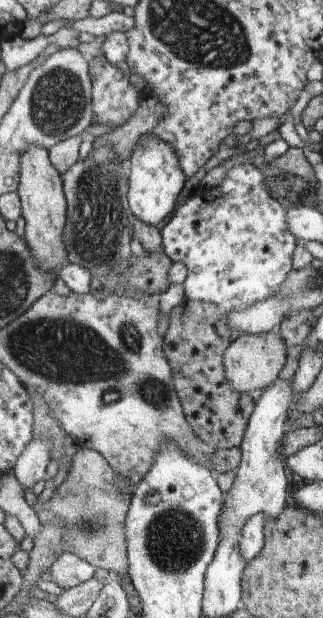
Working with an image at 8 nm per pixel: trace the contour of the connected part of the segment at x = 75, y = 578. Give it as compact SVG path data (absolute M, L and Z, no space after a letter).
M71 551L64 553L48 568L50 580L62 590L75 588L93 578L95 569L92 564L84 561Z

